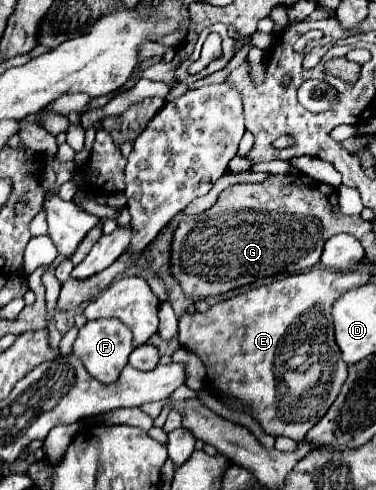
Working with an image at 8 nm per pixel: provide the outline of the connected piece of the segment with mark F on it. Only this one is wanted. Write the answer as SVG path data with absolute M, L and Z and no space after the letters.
M95 319L87 321L79 329L79 337L75 339L73 353L83 361L89 375L101 383L113 383L119 379L119 373L129 361L133 351L133 333L117 319Z

